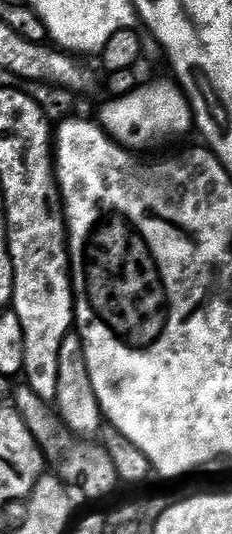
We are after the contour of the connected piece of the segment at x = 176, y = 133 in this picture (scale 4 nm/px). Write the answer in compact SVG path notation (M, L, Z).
M175 81L148 82L124 94L100 110L99 125L121 145L133 152L144 152L147 146L160 146L171 138L184 138L193 133L192 105Z

